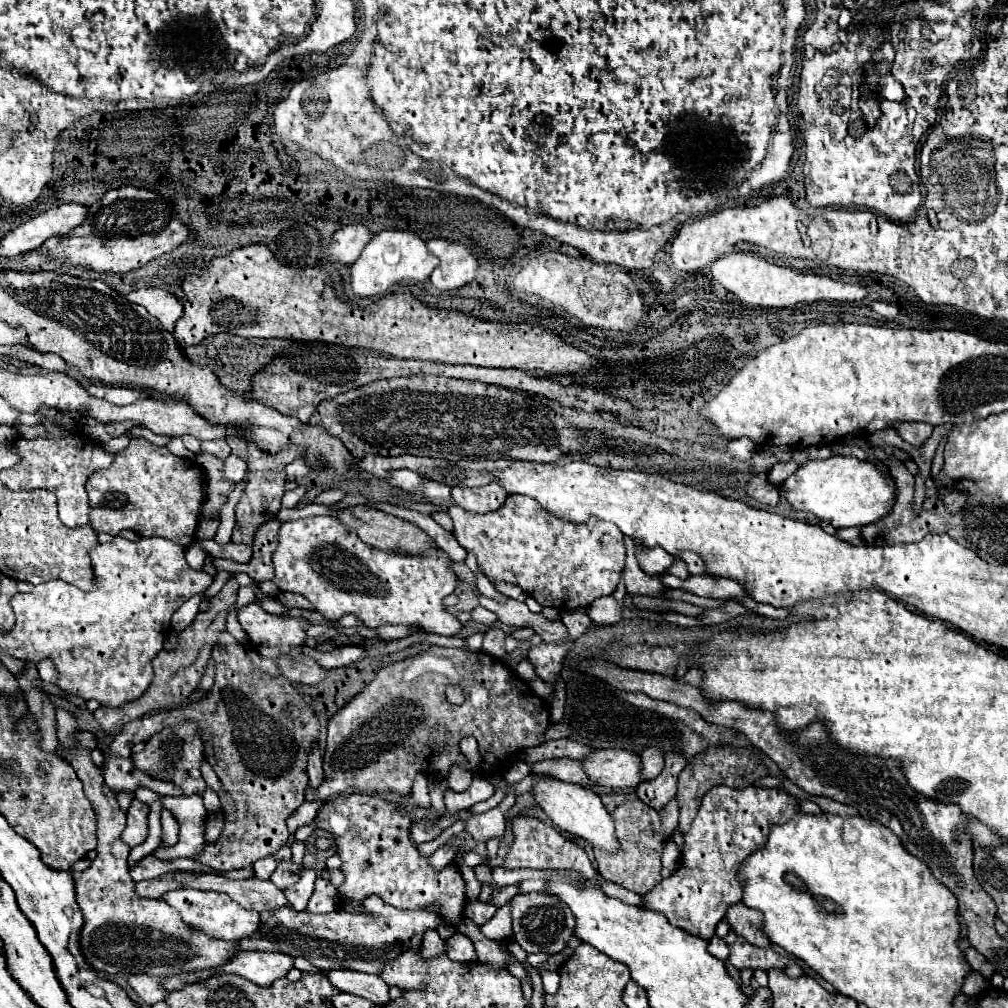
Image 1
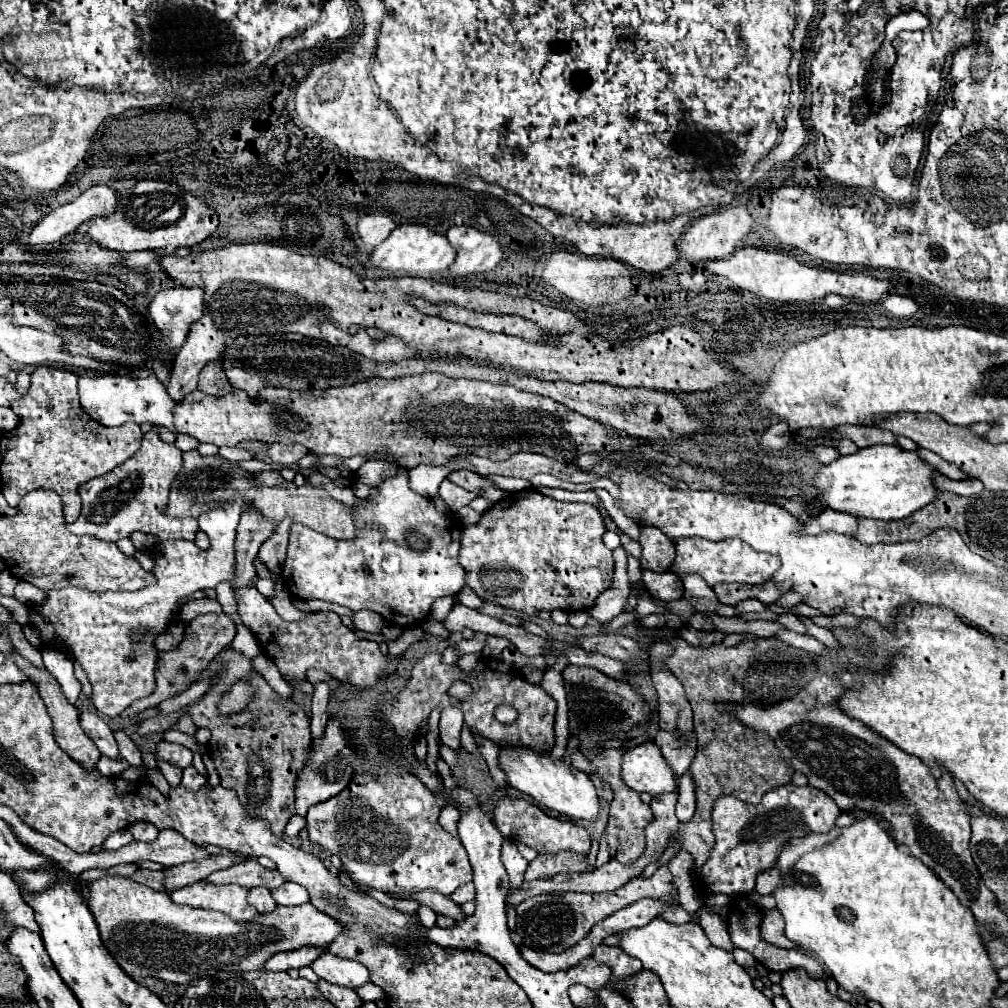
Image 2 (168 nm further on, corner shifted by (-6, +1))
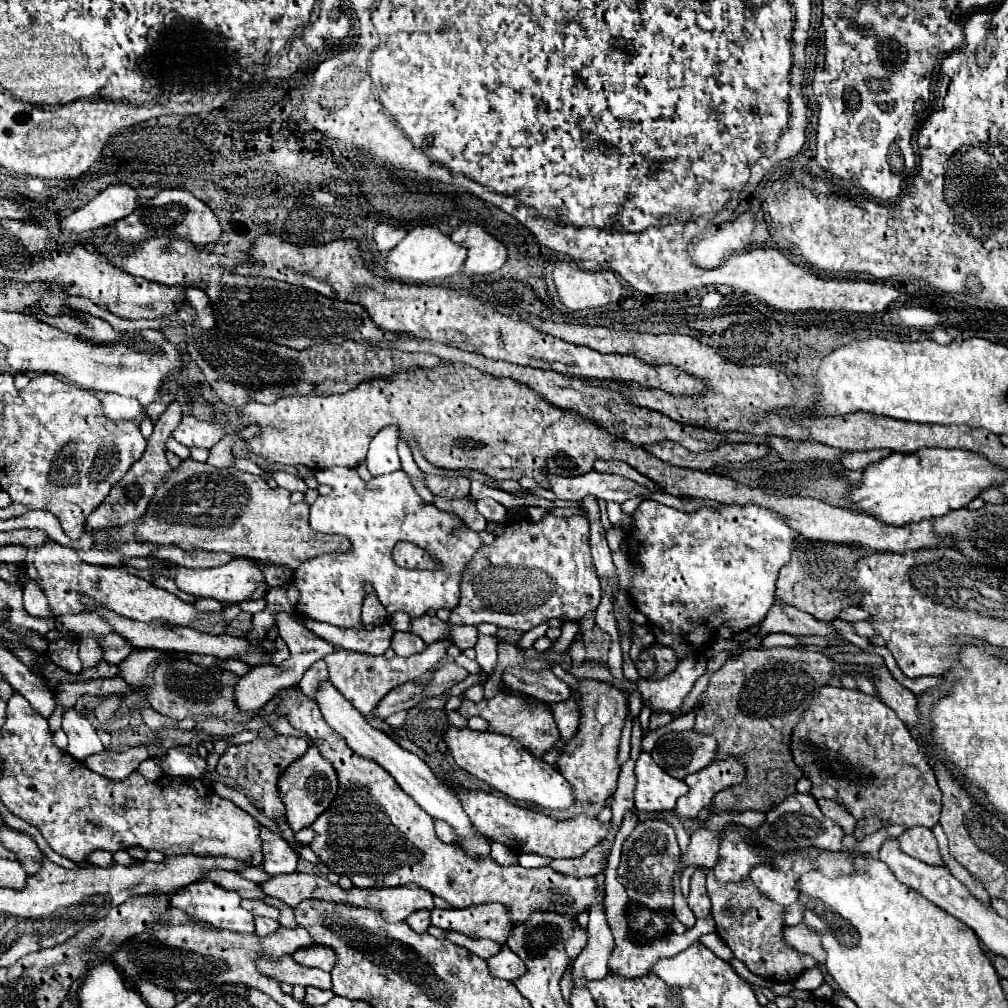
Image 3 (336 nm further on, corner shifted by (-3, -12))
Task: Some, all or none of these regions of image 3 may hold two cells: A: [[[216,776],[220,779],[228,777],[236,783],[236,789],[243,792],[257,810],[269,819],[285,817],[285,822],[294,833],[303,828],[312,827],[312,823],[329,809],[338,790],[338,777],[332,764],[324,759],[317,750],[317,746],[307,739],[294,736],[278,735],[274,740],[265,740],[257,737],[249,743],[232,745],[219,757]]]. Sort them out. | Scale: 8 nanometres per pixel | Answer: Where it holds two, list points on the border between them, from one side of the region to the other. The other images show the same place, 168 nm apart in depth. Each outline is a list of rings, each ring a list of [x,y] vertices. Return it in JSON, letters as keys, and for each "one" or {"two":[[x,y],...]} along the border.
{"A":{"two":[[310,743],[300,757],[295,759],[277,779],[277,790],[284,807],[285,816]]}}

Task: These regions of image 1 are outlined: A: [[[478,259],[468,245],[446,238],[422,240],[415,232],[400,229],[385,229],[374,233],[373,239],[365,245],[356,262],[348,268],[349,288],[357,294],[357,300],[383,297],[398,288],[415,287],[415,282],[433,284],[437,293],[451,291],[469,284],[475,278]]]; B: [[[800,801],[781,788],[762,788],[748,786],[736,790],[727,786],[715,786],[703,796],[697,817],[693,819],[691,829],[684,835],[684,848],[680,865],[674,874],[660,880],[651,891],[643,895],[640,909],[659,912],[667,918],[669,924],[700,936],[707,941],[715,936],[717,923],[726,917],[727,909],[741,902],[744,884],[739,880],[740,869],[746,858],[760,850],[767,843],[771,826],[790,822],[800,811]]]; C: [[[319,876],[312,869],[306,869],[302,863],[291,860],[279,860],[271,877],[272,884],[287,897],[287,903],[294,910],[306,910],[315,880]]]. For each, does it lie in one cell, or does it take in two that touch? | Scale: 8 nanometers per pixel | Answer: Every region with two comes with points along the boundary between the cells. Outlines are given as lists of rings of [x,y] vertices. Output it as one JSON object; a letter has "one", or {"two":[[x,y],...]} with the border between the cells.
{"A":{"two":[[426,241],[426,247],[439,261],[427,278],[428,281]]},"B":"one","C":{"two":[[304,867],[301,870],[300,878],[293,885],[281,890]]}}

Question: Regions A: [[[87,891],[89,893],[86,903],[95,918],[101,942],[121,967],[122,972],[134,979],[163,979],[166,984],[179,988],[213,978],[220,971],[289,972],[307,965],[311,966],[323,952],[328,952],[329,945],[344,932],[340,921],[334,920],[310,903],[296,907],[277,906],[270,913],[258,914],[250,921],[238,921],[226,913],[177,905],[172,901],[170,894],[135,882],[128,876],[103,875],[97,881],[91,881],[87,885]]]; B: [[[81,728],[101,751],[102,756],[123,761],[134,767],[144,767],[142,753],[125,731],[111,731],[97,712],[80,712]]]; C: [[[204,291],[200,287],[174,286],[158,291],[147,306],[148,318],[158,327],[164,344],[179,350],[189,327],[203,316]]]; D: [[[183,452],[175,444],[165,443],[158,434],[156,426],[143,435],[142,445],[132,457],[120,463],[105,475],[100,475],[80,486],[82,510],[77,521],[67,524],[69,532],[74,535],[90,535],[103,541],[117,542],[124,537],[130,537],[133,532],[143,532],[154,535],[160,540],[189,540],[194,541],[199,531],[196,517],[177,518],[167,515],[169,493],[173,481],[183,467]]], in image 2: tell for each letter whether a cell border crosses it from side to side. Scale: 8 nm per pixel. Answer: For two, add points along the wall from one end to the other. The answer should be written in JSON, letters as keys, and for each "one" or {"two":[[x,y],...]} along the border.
{"A":{"two":[[324,951],[320,948],[305,946],[276,952],[263,964],[263,969]]},"B":{"two":[[114,733],[113,736],[118,751],[126,761]]},"C":"one","D":"one"}

